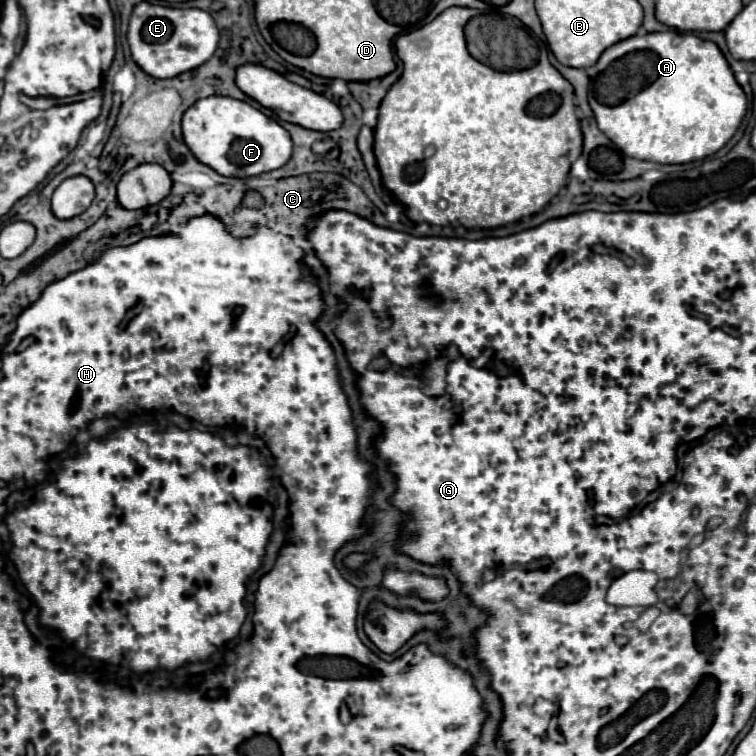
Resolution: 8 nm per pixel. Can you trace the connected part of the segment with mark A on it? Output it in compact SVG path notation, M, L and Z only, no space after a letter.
M666 30L626 38L590 66L590 108L598 128L630 158L686 164L716 154L740 128L746 94L720 48L690 32Z

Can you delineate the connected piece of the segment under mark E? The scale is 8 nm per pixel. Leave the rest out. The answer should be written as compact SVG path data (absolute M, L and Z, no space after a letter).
M150 2L134 6L128 28L128 44L134 62L152 78L174 78L194 70L212 58L218 48L218 28L212 16L198 8L170 8Z

